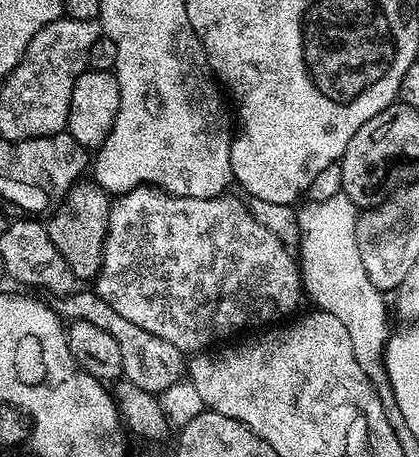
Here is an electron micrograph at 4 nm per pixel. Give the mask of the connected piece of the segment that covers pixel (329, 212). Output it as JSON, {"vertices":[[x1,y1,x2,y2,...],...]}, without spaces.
{"vertices":[[343,193,329,198,327,201,305,201,296,208,297,212,297,243,299,251,299,266,301,269,301,286,304,294,313,302,312,306,318,311,331,313,331,317,343,321,347,333,351,333,351,345,355,349,355,361,359,361,359,369,371,381,381,398,381,404,386,415,397,415,395,393,388,381,385,368,385,345,390,339,391,328,385,324,385,299,382,292,367,277,367,269,363,265,363,256,359,254,359,237,357,236,357,216,359,209]]}

